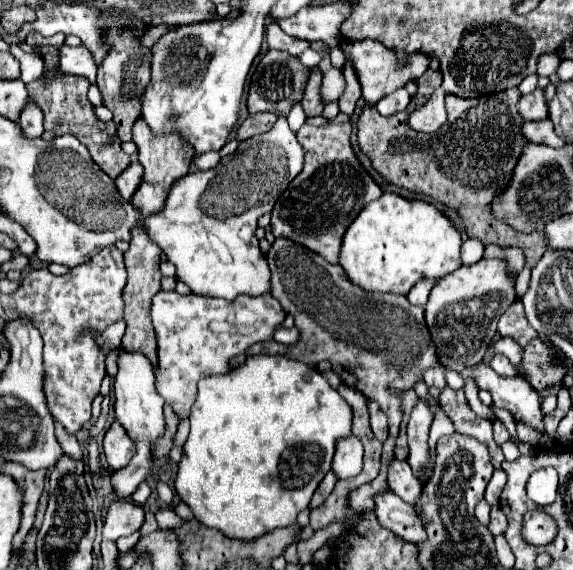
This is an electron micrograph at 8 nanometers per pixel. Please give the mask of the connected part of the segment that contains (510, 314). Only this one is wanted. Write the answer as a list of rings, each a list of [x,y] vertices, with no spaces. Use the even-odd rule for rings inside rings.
[[[517,300],[499,320],[497,324],[497,334],[501,338],[513,338],[521,348],[525,348],[531,340],[535,340],[537,332],[533,332],[533,328],[529,328],[529,322],[525,320],[525,312],[523,312],[523,304]]]

